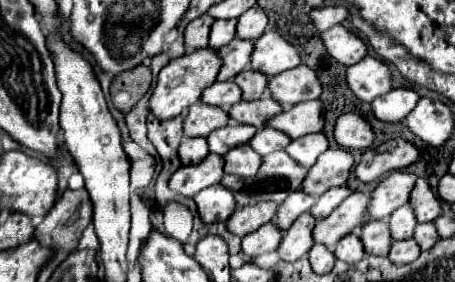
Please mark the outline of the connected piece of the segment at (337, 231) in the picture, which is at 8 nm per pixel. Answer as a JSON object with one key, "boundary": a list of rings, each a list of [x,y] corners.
{"boundary":[[[351,193],[331,217],[325,217],[323,221],[317,221],[313,227],[313,243],[323,243],[329,251],[335,249],[339,237],[345,237],[355,227],[361,227],[363,221],[363,207],[367,207],[365,193]]]}

